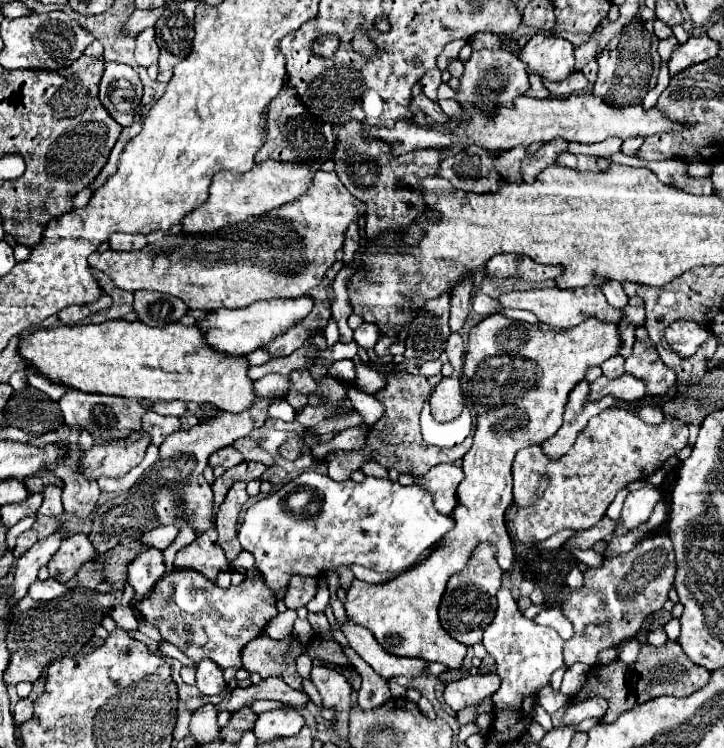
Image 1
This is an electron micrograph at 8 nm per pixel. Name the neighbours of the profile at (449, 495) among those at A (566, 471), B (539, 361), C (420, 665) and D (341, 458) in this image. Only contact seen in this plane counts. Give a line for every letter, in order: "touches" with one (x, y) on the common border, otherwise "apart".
A: apart
B: touches (455, 491)
C: apart
D: touches (433, 466)

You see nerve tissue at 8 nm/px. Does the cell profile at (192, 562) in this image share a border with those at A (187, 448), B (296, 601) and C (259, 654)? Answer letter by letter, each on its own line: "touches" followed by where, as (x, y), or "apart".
A: touches (207, 530)
B: apart
C: apart

